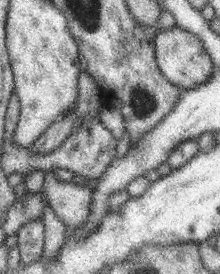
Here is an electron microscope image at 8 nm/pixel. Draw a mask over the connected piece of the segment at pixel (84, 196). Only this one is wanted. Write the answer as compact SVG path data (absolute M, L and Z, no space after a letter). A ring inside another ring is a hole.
M45 172L41 189L47 207L67 229L78 227L89 215L91 189L82 187L77 180L60 182L52 173Z

